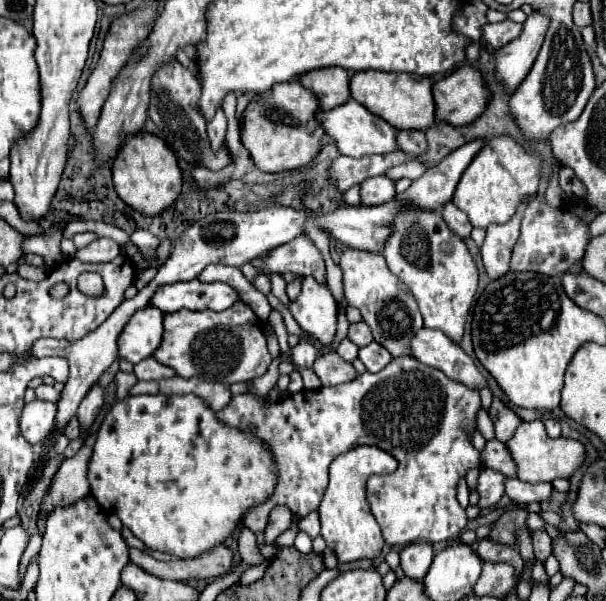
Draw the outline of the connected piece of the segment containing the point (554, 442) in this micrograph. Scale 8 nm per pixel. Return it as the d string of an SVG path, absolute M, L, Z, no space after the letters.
M533 419L533 421L521 421L517 427L517 433L513 439L507 441L507 449L513 455L513 463L517 463L517 479L521 481L553 481L557 477L569 479L573 471L583 463L585 459L585 447L579 441L573 439L549 439L545 433L543 419Z

